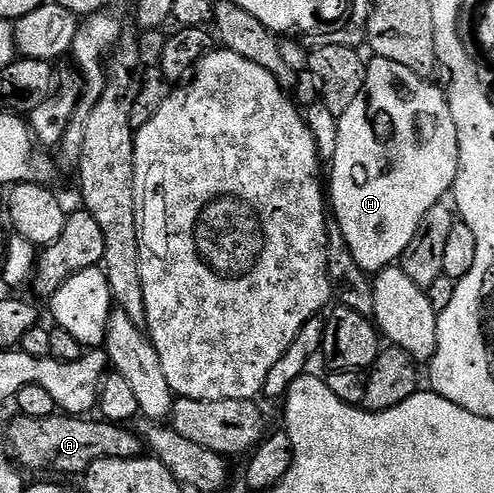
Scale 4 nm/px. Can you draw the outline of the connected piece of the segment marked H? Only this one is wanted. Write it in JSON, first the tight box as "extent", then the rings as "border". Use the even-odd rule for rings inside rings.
{"extent":[327,57,459,275],"border":[[[373,57],[365,66],[365,86],[361,89],[361,94],[347,107],[347,111],[339,114],[339,139],[335,147],[335,155],[331,162],[333,174],[327,177],[327,201],[331,206],[331,213],[339,223],[343,231],[343,239],[347,239],[347,247],[351,247],[351,255],[355,255],[355,263],[363,267],[366,273],[376,275],[382,269],[390,268],[394,263],[400,262],[403,251],[407,251],[407,243],[411,243],[411,238],[415,231],[419,231],[419,223],[423,223],[423,215],[431,211],[431,207],[442,204],[441,197],[450,192],[457,181],[457,168],[459,167],[459,135],[455,127],[455,119],[451,115],[449,98],[446,90],[441,89],[432,80],[415,75],[415,71],[407,71],[407,67],[399,67],[399,63],[391,63],[382,57]]]}

